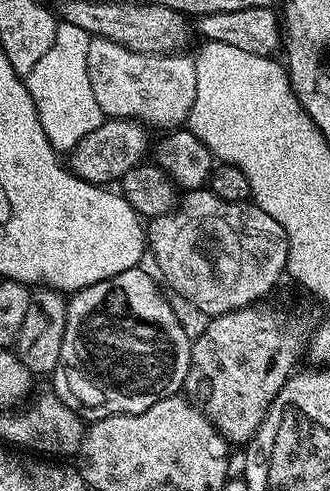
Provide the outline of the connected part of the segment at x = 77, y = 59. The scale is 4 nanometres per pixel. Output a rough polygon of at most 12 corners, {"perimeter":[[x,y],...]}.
{"perimeter":[[59,23],[24,77],[48,142],[71,152],[104,119],[91,39]]}

